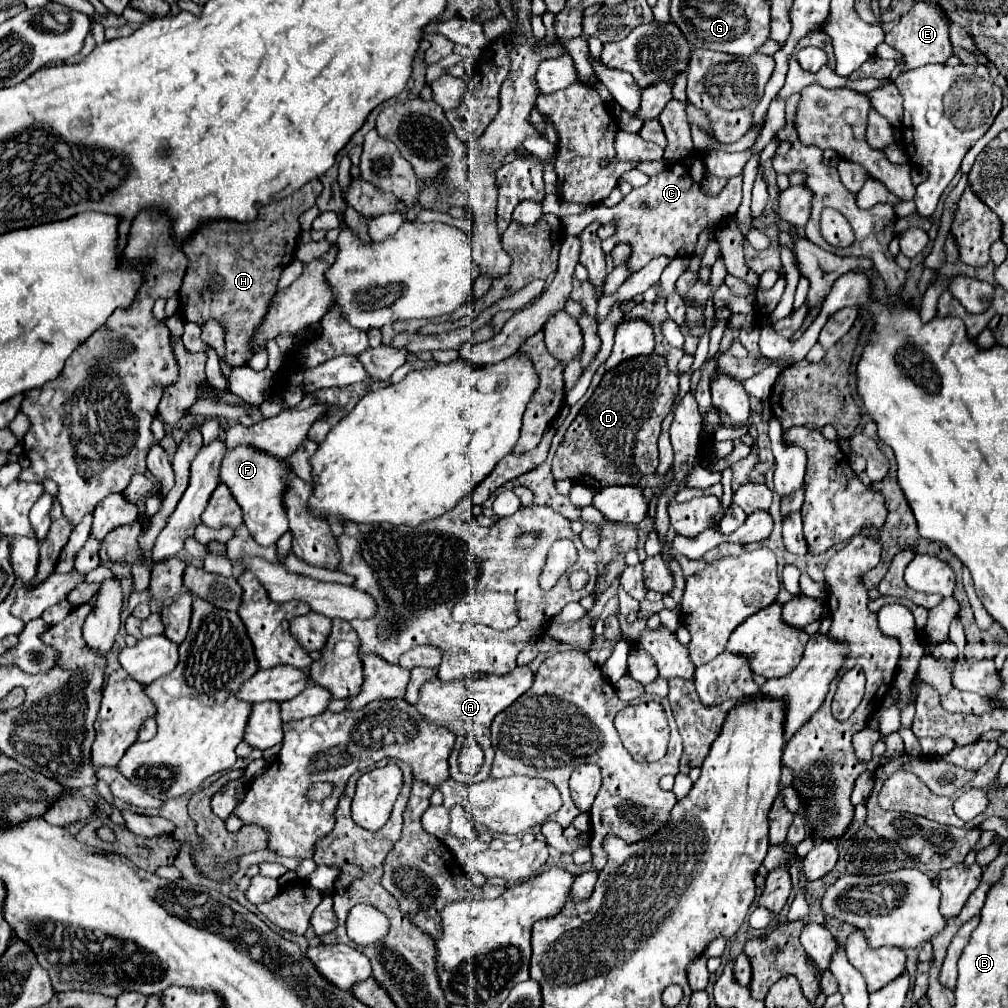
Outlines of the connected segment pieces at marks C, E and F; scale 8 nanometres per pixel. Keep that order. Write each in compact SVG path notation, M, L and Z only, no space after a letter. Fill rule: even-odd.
M688 155L676 161L670 169L650 177L650 181L644 187L632 189L628 195L622 197L618 205L606 207L604 203L598 203L596 207L586 207L586 211L580 215L564 217L562 219L564 231L568 235L578 235L592 221L614 223L616 233L606 241L602 241L601 247L606 255L616 245L622 243L628 243L632 247L632 255L628 261L628 275L634 275L658 255L668 255L670 259L692 255L698 235L712 223L722 223L730 219L736 213L742 199L742 175L730 177L718 195L708 195L702 189L704 177L706 177L704 159L698 155ZM642 203L646 203L648 209L642 209Z
M916 3L896 25L890 33L886 33L886 43L894 49L902 51L902 63L906 69L922 67L926 63L946 63L952 57L952 41L950 41L950 21L938 13L932 3Z
M236 445L226 447L226 453L220 463L220 483L224 483L236 503L242 507L244 523L250 535L260 545L272 545L280 539L282 533L288 531L288 513L284 507L284 495L290 485L290 477L294 475L294 467L288 459L272 457L266 451L260 451L252 445Z

